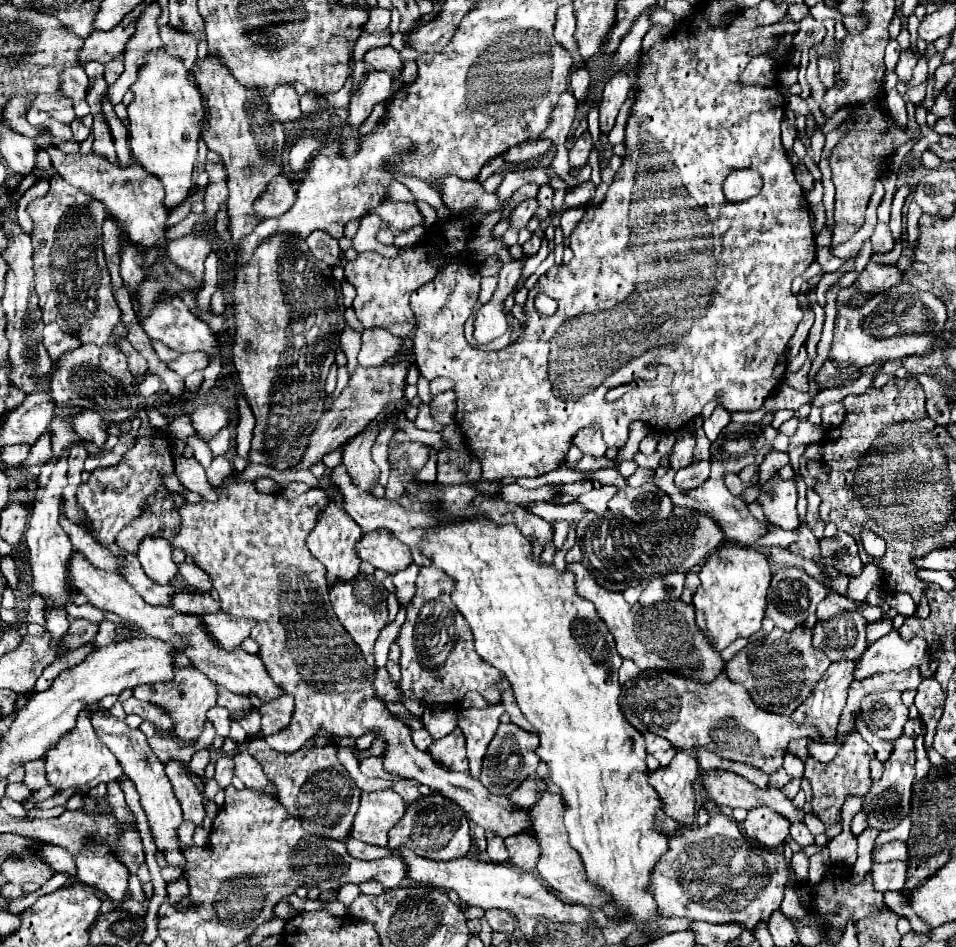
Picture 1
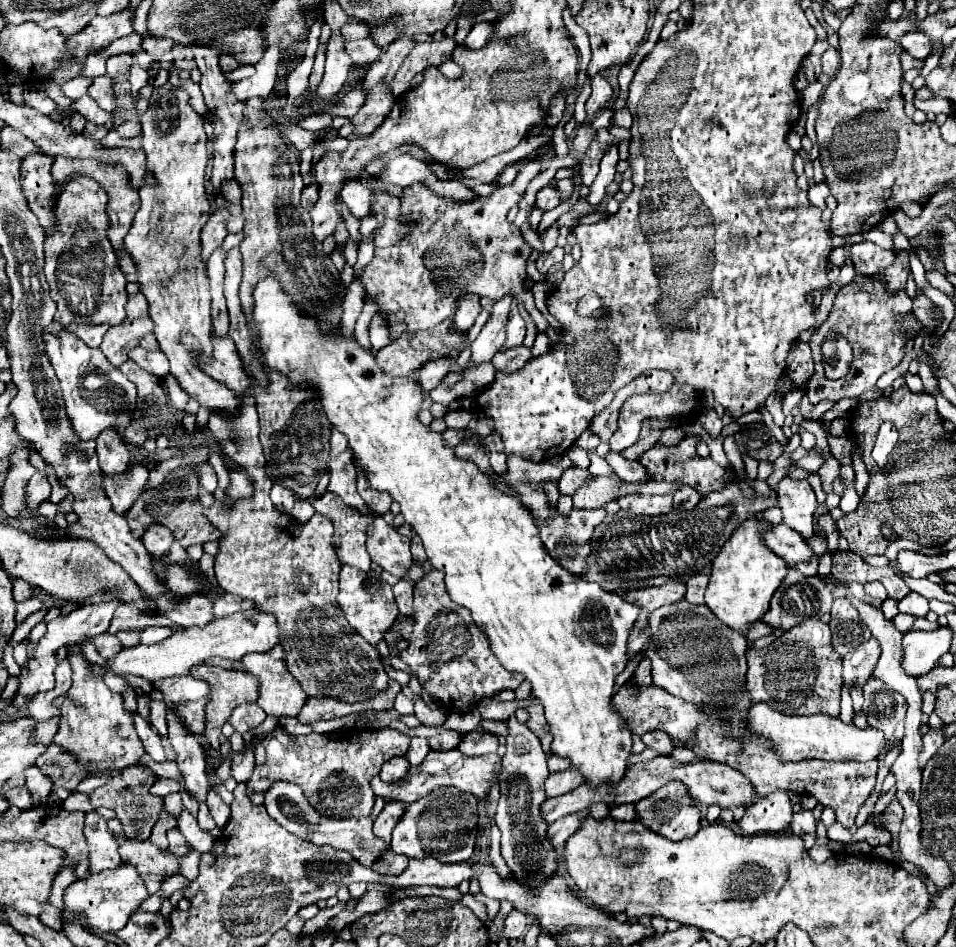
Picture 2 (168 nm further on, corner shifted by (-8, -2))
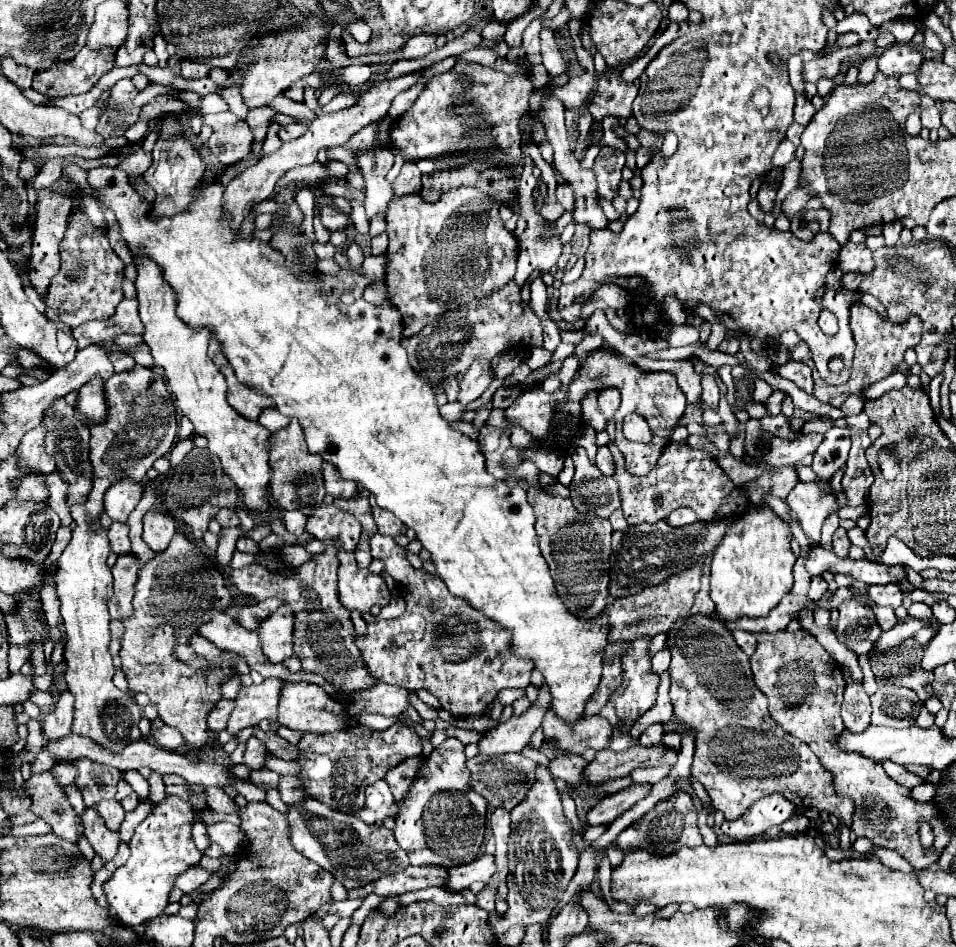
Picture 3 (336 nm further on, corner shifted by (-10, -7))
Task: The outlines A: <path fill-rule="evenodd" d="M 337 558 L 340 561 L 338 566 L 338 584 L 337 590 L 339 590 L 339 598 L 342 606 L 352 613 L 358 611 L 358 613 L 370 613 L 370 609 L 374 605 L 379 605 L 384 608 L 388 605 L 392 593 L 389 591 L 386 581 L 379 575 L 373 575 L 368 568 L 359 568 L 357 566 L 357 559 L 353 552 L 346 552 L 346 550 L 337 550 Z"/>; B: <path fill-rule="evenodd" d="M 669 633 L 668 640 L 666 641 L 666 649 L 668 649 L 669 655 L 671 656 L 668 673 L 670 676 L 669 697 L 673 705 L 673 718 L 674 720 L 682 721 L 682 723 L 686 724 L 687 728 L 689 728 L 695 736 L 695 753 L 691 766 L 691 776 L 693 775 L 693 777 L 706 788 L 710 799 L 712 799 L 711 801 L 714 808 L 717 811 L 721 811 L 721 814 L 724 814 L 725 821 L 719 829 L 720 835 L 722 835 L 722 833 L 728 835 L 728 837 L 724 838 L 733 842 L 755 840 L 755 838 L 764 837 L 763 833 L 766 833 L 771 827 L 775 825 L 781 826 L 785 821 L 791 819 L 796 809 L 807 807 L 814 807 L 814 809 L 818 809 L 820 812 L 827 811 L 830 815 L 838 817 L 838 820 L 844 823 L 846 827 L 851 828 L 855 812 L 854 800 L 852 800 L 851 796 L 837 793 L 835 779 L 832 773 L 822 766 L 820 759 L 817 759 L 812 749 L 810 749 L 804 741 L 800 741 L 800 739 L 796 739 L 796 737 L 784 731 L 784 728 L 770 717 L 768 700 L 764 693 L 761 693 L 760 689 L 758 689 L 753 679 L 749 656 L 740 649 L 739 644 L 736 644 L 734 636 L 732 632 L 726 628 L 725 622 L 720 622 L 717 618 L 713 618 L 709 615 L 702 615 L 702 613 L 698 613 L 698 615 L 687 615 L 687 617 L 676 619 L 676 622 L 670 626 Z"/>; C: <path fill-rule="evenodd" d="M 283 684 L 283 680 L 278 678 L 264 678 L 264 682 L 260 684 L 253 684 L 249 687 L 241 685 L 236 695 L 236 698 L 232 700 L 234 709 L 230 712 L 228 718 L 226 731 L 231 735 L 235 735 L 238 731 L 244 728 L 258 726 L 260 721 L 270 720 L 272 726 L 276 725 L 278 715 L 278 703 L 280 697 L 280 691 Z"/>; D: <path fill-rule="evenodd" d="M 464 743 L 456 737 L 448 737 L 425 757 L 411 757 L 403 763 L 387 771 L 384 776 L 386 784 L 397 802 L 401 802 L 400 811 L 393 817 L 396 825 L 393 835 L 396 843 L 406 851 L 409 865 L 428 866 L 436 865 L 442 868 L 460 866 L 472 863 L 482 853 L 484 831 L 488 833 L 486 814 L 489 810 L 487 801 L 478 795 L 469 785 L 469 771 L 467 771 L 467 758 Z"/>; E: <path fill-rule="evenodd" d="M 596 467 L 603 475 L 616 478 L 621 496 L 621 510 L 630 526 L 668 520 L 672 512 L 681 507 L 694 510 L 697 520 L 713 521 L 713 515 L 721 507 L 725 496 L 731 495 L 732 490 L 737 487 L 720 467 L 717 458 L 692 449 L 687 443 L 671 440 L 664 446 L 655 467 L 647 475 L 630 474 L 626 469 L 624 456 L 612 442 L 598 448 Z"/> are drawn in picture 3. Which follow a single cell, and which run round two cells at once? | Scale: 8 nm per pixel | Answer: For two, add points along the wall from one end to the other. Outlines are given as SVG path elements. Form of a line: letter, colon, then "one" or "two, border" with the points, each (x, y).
A: one
B: two, border (798, 808), (782, 794), (773, 793), (756, 800), (737, 818), (725, 820)
C: one
D: two, border (423, 757), (416, 775), (401, 801)
E: two, border (607, 446), (612, 457), (613, 475)

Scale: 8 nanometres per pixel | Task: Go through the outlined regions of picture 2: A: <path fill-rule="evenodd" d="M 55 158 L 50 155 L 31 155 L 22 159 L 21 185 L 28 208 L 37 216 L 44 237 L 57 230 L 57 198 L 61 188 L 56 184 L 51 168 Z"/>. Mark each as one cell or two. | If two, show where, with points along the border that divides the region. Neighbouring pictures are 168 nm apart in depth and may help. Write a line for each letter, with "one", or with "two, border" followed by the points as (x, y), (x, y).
A: one

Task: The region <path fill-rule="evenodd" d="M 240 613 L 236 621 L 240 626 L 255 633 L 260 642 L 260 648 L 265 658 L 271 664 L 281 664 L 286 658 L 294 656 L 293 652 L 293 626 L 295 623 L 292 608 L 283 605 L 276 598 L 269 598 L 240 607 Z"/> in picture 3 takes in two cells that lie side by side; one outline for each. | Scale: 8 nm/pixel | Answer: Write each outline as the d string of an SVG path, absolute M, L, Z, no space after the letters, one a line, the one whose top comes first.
M269 598L255 603L254 605L245 605L240 607L240 613L236 621L240 626L254 632L262 619L270 616L276 609L279 609L283 603L276 598Z
M285 605L280 606L274 613L262 619L258 624L258 628L254 630L255 635L260 642L260 648L265 658L268 658L268 662L271 664L281 664L286 658L294 656L293 652L293 626L295 623L294 614L292 608Z

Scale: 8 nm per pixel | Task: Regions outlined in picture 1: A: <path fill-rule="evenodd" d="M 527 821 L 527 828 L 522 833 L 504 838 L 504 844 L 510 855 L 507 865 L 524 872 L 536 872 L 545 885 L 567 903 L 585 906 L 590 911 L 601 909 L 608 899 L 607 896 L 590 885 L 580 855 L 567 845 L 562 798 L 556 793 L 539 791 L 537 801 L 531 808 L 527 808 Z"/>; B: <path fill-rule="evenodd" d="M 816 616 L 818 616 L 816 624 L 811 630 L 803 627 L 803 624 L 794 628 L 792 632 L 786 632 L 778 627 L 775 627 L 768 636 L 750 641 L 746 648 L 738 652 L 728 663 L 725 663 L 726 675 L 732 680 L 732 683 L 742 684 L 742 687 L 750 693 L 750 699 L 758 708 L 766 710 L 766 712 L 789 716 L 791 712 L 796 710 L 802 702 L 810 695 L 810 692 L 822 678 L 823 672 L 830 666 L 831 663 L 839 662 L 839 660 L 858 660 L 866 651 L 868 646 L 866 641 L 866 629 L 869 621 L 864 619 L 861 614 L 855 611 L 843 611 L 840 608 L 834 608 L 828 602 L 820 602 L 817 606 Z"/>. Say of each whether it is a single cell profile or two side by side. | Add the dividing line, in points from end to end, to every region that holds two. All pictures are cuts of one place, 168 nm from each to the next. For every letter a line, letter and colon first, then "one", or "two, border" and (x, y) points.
A: two, border (524, 831), (538, 847), (538, 858), (534, 868), (536, 871)
B: two, border (810, 630), (812, 634), (811, 642), (831, 662)

